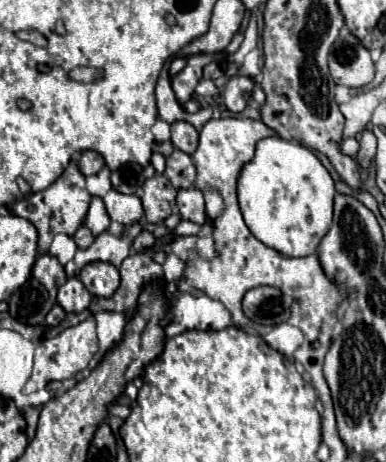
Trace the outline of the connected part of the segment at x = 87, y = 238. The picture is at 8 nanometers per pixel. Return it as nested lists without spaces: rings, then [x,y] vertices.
[[[80,226],[72,238],[74,238],[78,248],[86,248],[86,246],[90,246],[94,242],[94,234],[86,226]]]

